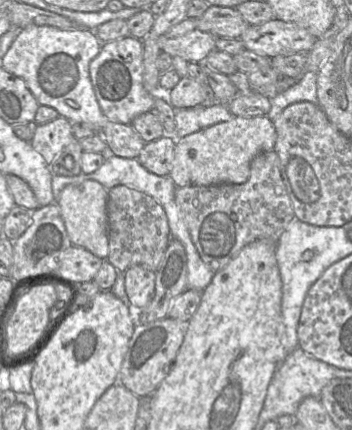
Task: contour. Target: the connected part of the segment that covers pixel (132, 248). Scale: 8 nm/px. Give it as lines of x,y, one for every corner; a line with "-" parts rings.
117,185
108,190
107,219
109,253
106,260
121,272
135,265
156,272
171,238
163,207
145,193

